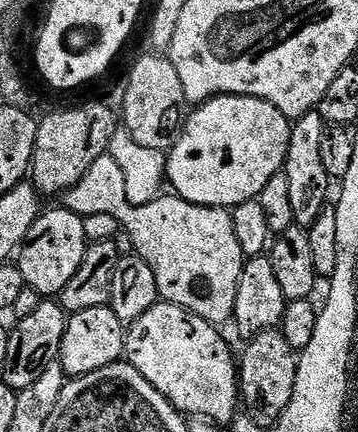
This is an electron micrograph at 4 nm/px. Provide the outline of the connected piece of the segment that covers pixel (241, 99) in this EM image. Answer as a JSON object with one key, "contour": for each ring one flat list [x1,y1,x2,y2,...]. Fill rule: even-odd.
{"contour":[[214,95,206,99,196,108,193,116,184,120,175,142,167,155,167,183,173,187,180,198,189,203,198,203,204,207,224,207,227,209,227,189,229,181,233,179,233,173,247,173,251,169,255,159,267,159,267,157,288,157,289,136,291,121,275,105,271,105,262,99,256,99,250,95],[183,157,197,157,195,169,183,173]]}

